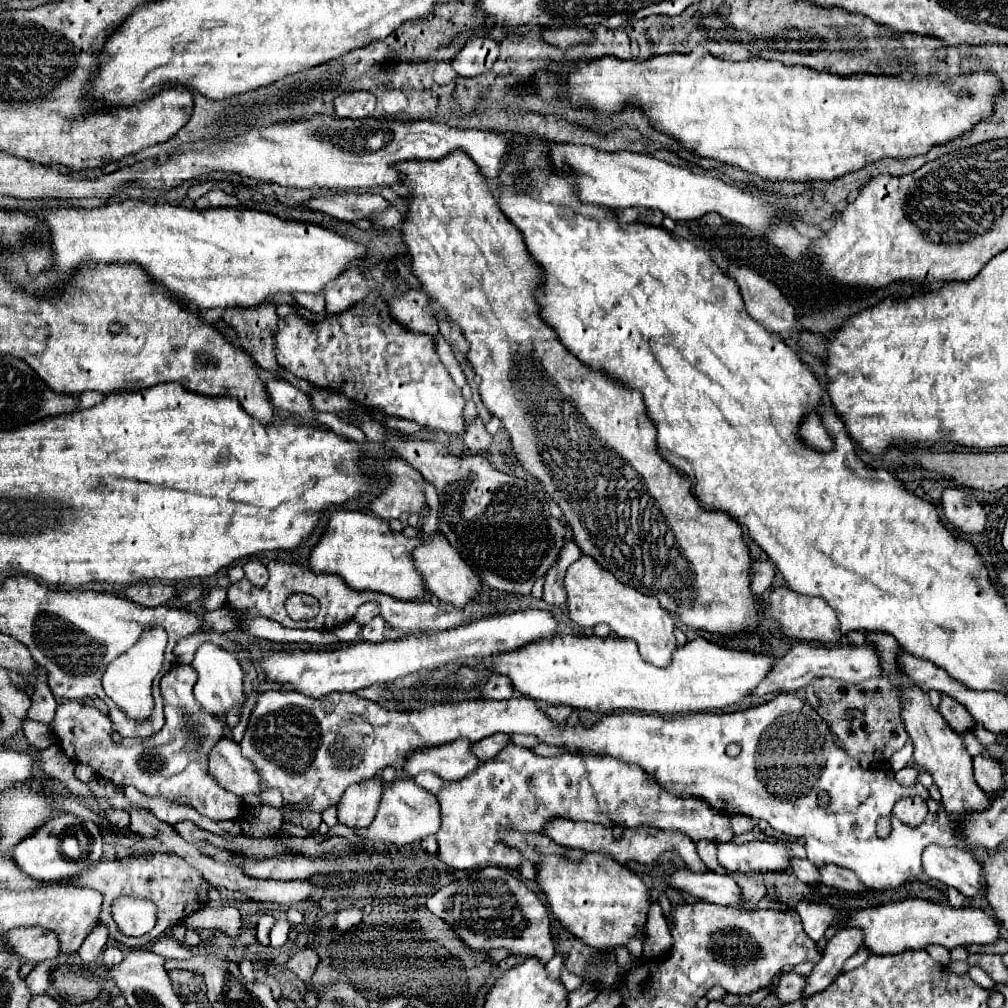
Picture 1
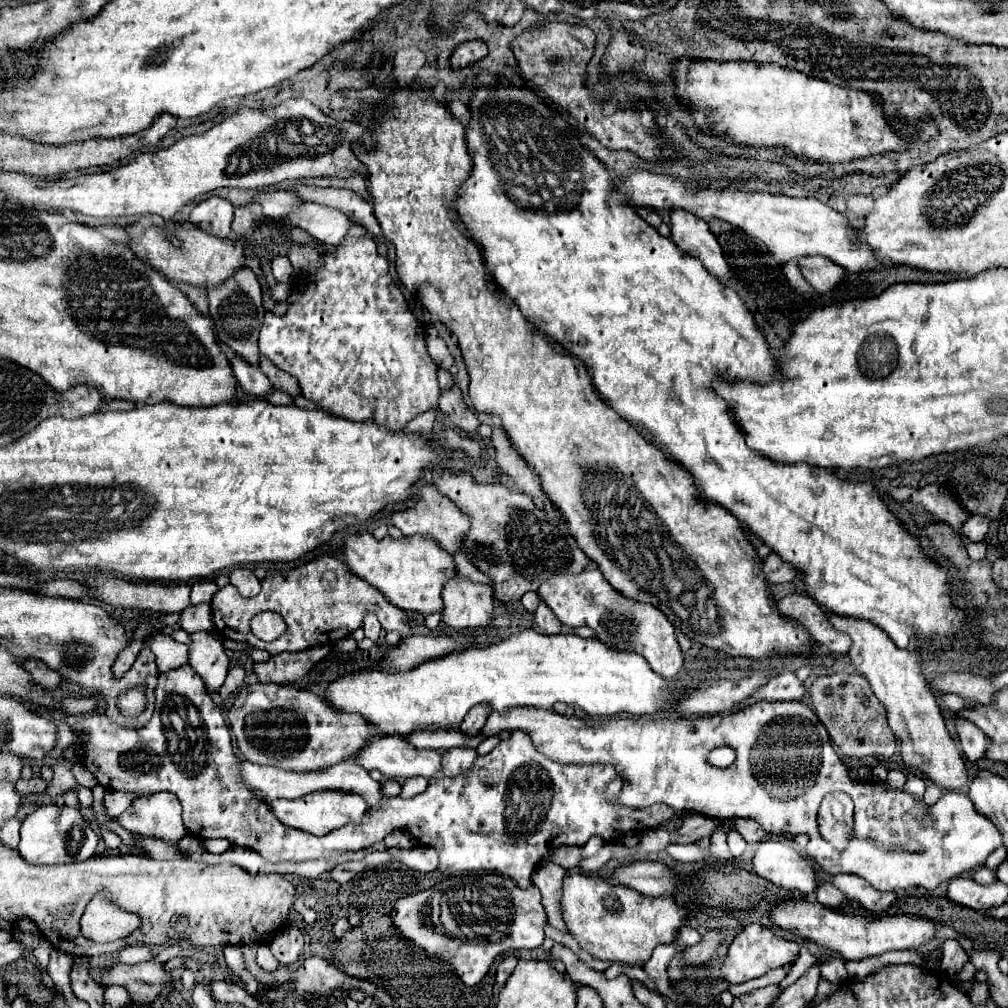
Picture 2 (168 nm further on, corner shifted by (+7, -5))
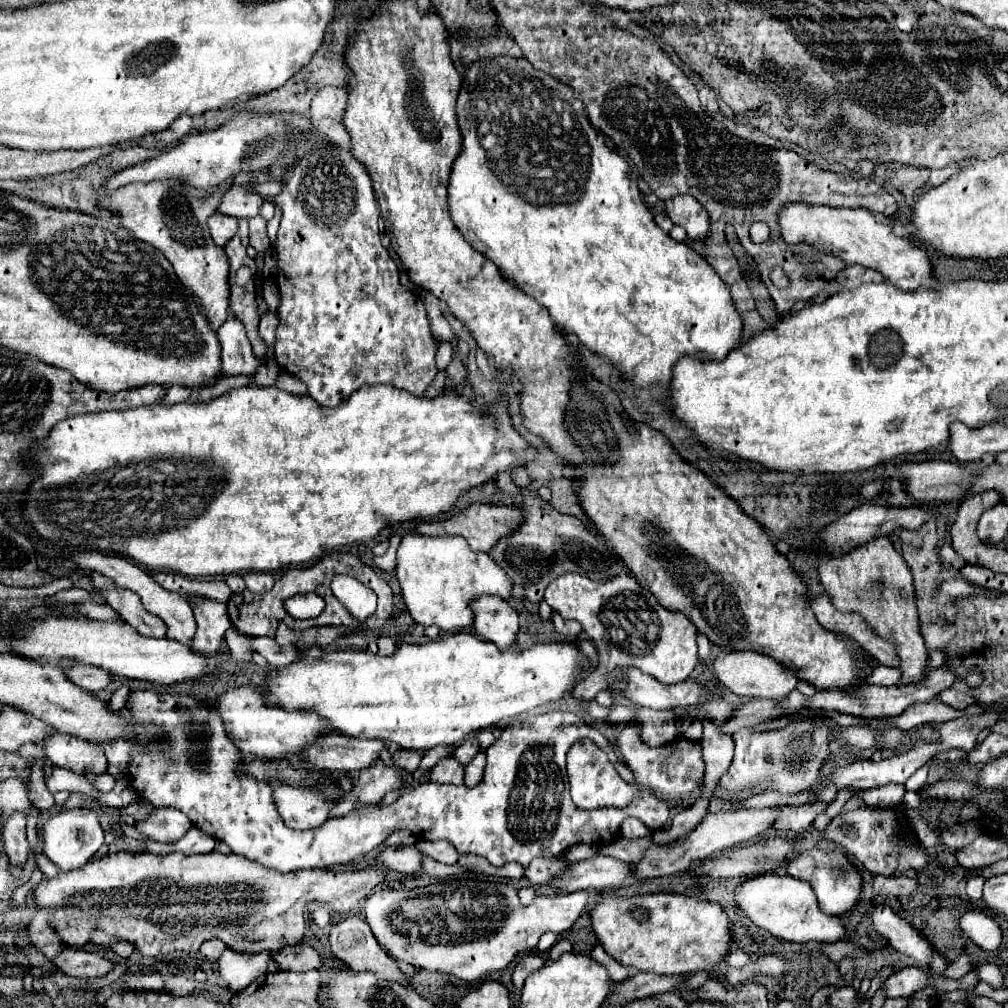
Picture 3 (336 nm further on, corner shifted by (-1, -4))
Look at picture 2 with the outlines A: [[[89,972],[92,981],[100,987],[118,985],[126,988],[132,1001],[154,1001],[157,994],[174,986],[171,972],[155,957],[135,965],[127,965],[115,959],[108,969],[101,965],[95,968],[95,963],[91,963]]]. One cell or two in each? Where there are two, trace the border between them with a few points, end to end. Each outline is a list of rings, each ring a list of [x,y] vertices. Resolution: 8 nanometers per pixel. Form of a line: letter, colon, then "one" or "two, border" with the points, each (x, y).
A: one

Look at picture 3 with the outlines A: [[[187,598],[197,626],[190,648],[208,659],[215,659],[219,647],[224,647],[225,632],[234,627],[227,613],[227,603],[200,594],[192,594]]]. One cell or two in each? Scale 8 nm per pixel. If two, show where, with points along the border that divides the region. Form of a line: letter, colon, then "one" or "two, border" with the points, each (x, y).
A: one

